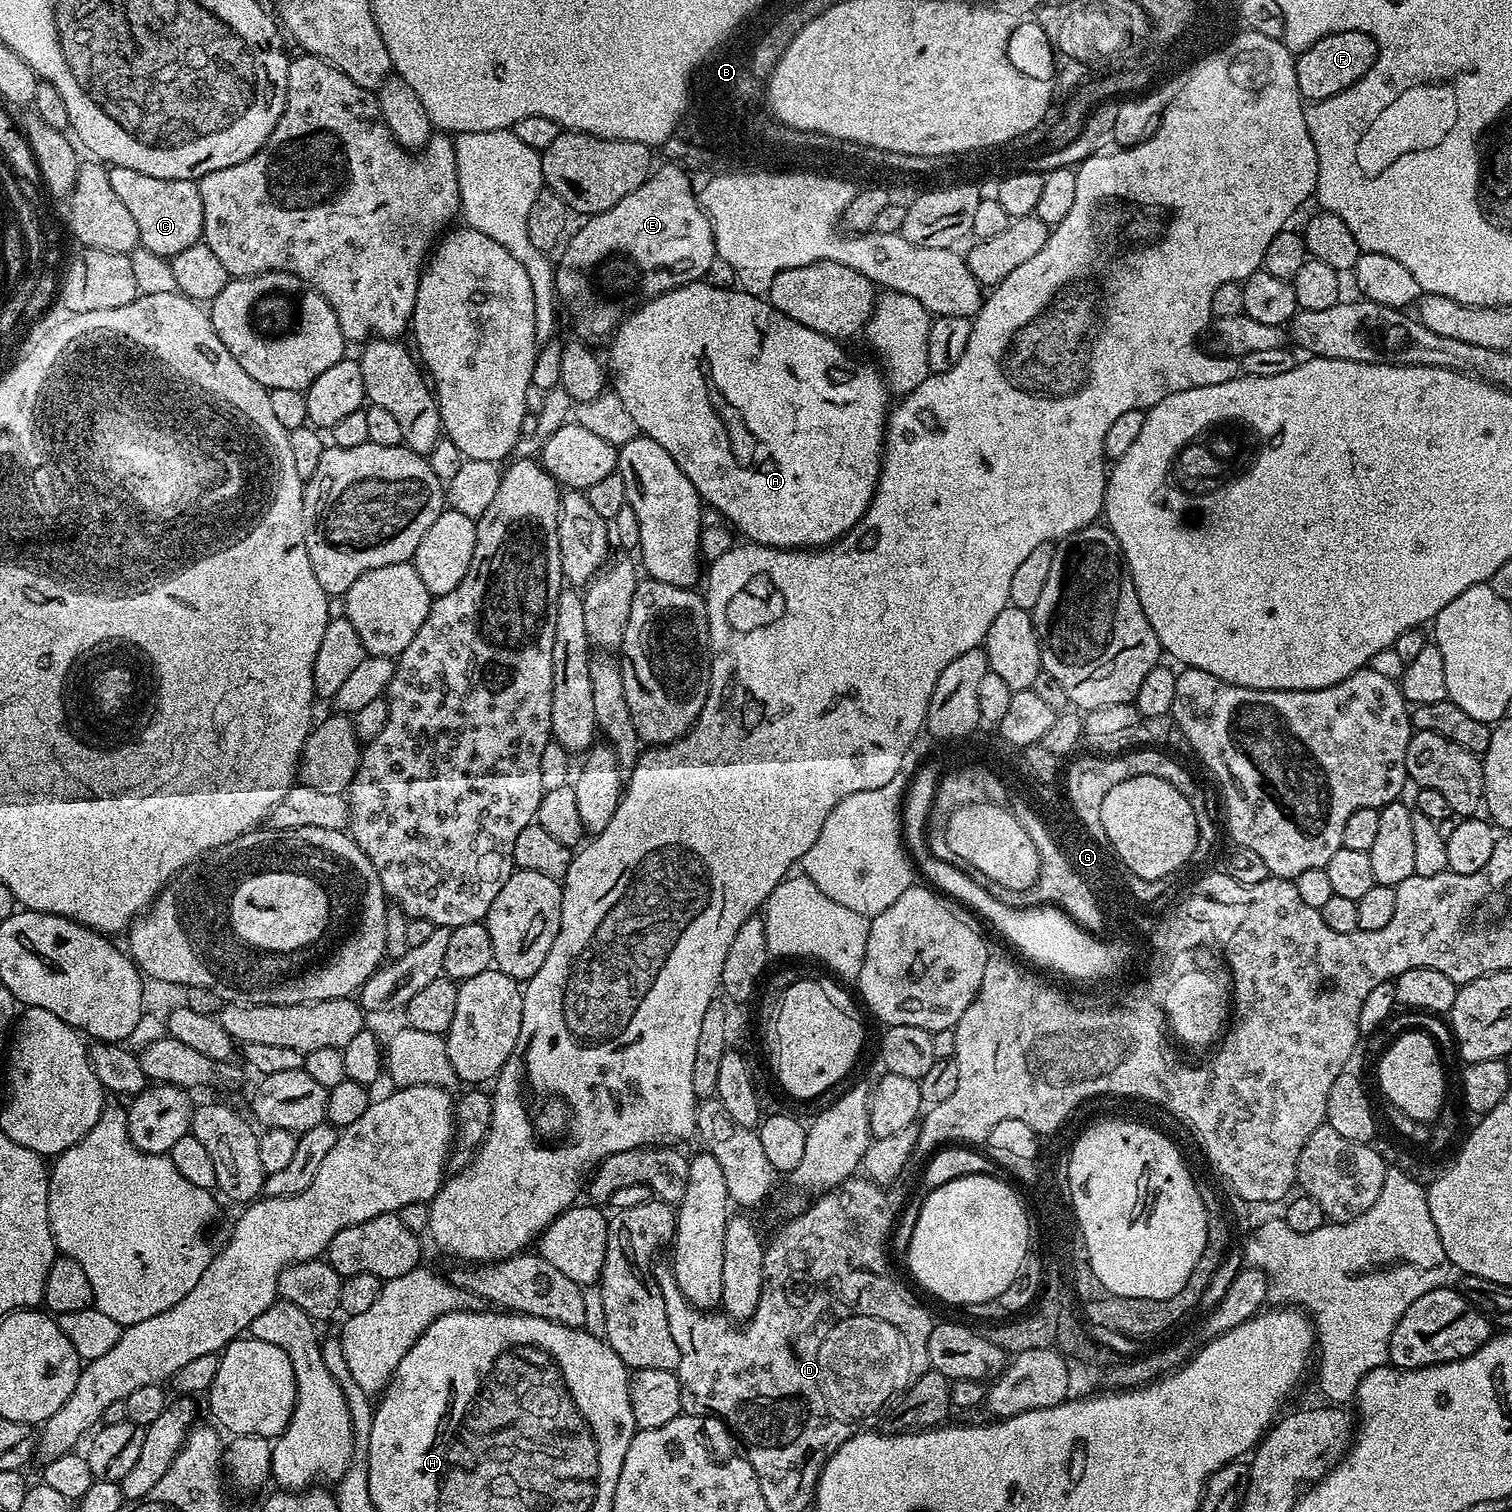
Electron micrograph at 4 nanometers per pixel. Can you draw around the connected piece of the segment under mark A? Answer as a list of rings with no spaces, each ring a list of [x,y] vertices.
[[[696,280],[693,284],[683,284],[674,290],[664,292],[660,296],[655,296],[652,300],[644,301],[643,304],[637,307],[635,312],[629,312],[628,315],[625,316],[623,322],[616,327],[616,331],[613,332],[610,337],[610,345],[611,344],[612,349],[609,350],[608,356],[606,355],[606,364],[610,369],[611,391],[616,392],[618,398],[622,398],[622,403],[626,406],[626,410],[630,410],[630,415],[634,417],[637,429],[639,429],[643,435],[649,436],[654,442],[658,442],[658,446],[662,446],[662,450],[666,450],[666,454],[670,454],[670,458],[674,458],[674,462],[678,462],[682,474],[686,474],[686,478],[690,478],[690,482],[694,482],[694,490],[698,490],[701,501],[703,501],[707,507],[709,504],[710,507],[717,508],[717,510],[729,520],[725,521],[727,521],[739,535],[741,532],[741,534],[748,539],[745,541],[751,542],[756,546],[770,546],[771,548],[807,548],[809,550],[814,548],[826,548],[835,544],[841,536],[846,535],[850,529],[864,517],[866,510],[876,494],[876,484],[880,481],[880,464],[884,460],[884,437],[886,435],[886,425],[890,415],[890,403],[888,404],[890,388],[886,383],[885,377],[878,371],[875,363],[872,363],[873,365],[863,364],[862,361],[855,360],[855,358],[844,349],[845,345],[841,343],[841,341],[831,340],[826,334],[818,334],[818,330],[810,330],[810,326],[802,326],[802,322],[794,322],[794,318],[786,318],[786,314],[782,314],[773,304],[768,303],[763,295],[737,290],[735,287],[719,288],[704,280]]]

